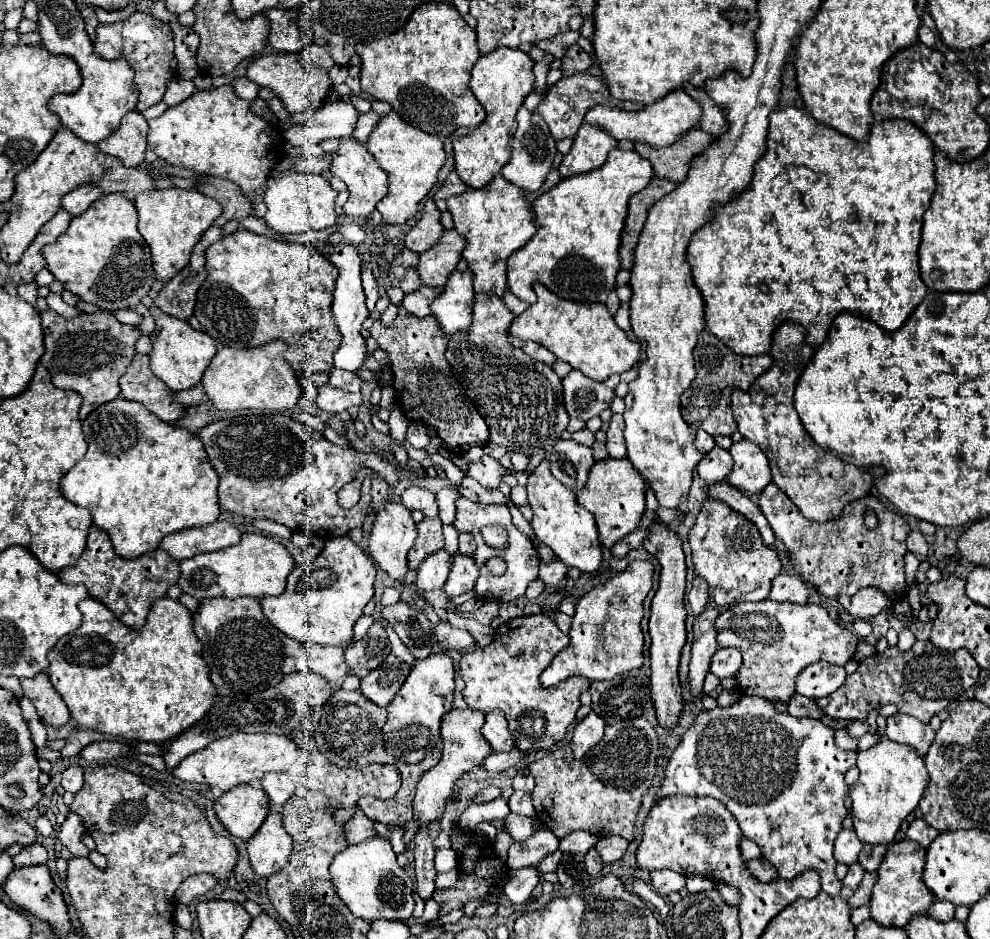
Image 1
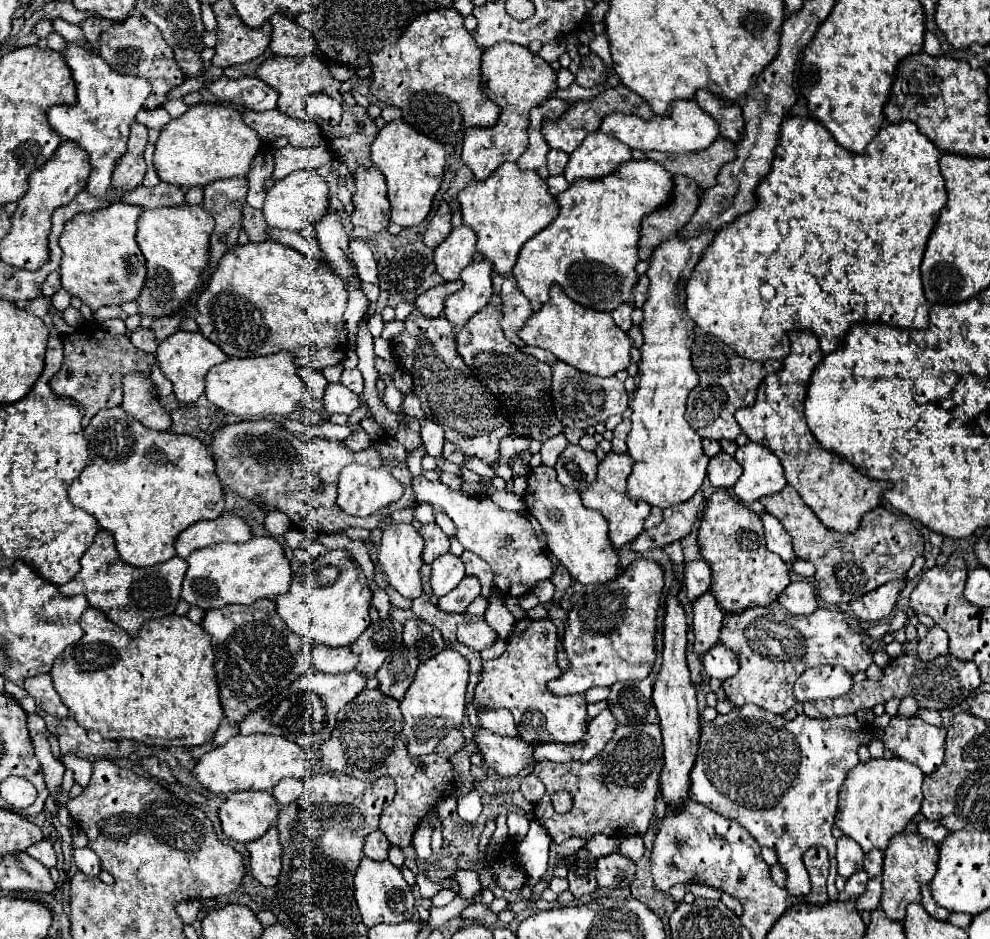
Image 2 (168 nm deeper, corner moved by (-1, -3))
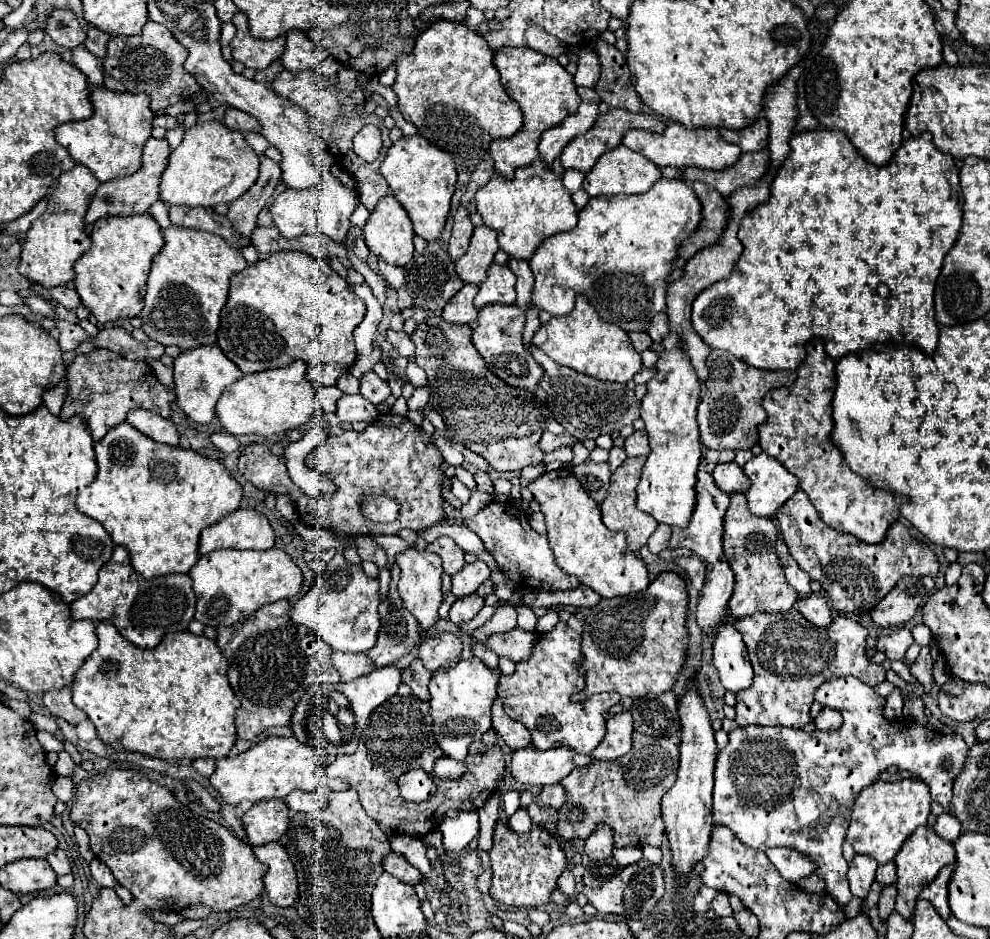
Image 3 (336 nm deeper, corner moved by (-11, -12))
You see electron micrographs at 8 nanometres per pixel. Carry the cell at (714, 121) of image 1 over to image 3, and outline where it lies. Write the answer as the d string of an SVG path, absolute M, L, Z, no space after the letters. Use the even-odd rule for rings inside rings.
M762 115L748 129L740 131L740 149L746 151L762 151L768 145L768 119Z

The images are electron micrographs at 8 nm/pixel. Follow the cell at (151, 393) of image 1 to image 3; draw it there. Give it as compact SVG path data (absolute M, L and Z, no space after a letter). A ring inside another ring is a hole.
M132 409L126 417L126 421L138 429L140 433L144 433L146 437L164 443L164 445L178 445L178 431L174 427L172 421L156 415L156 413L146 413L144 409Z

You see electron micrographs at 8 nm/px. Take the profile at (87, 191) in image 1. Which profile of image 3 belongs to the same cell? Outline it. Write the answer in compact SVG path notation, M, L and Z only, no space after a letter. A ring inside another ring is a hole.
M92 89L94 115L86 121L70 121L56 127L56 141L68 149L74 163L88 167L98 181L110 181L114 177L132 175L140 169L142 149L152 135L150 101L144 93L114 93L110 89Z

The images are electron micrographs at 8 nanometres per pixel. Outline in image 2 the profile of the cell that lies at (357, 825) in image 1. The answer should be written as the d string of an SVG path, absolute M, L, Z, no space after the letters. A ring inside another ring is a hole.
M374 830L366 836L366 842L364 842L364 854L372 860L386 860L388 858L388 848L390 848L390 842L386 840L384 832L382 830Z

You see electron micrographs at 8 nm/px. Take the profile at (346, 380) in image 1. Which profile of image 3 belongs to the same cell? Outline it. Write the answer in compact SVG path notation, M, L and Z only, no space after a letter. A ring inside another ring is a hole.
M368 371L362 379L360 379L360 393L362 397L366 397L368 401L372 401L374 405L386 401L390 397L390 385L388 381L382 381L374 371Z

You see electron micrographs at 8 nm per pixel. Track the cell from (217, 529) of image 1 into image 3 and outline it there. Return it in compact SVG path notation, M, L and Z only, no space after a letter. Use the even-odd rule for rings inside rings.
M236 509L202 531L200 555L214 549L270 549L272 545L274 531L268 519L256 509Z

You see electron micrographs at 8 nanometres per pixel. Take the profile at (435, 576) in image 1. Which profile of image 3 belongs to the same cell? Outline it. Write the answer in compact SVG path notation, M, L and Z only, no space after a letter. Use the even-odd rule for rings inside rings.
M484 561L464 565L464 569L460 573L452 575L452 593L456 597L472 595L488 577L490 577L490 569Z

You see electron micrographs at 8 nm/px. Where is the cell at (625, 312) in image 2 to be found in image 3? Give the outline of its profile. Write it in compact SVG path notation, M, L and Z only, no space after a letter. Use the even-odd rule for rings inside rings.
M630 333L630 341L638 353L650 349L650 345L652 345L652 339L648 333Z

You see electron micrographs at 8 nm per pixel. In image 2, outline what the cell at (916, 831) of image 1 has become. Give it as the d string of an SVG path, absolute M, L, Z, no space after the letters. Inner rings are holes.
M920 820L918 822L918 834L922 836L922 838L928 838L928 840L932 840L934 844L940 844L944 838L946 838L946 830L944 828L940 828L940 824L934 824L934 822L930 822L930 820Z

